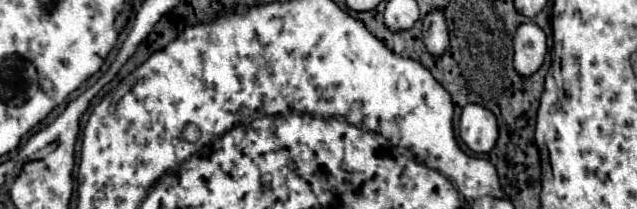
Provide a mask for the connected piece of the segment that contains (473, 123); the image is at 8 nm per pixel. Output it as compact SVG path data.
M466 105L460 117L460 139L474 153L488 153L498 139L498 123L490 109L482 105Z

